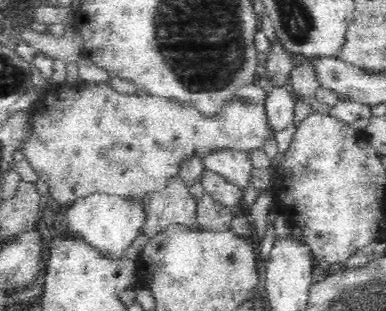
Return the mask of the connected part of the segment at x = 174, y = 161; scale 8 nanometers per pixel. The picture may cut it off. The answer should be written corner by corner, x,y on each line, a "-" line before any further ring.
81,79
71,84
52,82
46,91
29,107
33,115
33,132
24,141
22,152
37,176
50,186
51,198
57,198
61,208
93,191
137,196
160,189
171,173
178,172
178,162
191,153
202,158
207,149
227,146
249,152
262,148
265,140
274,138
276,132
269,121
266,103
243,99
239,95
231,97
216,115
206,116
165,98
119,93
106,82
88,83

